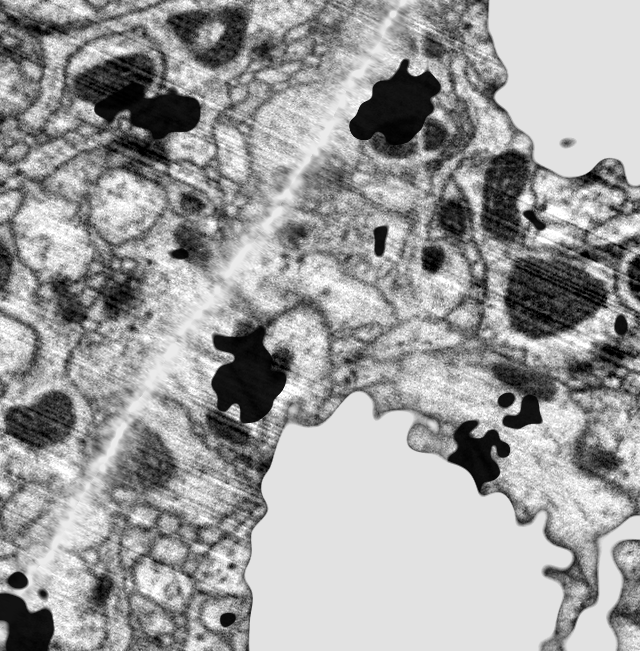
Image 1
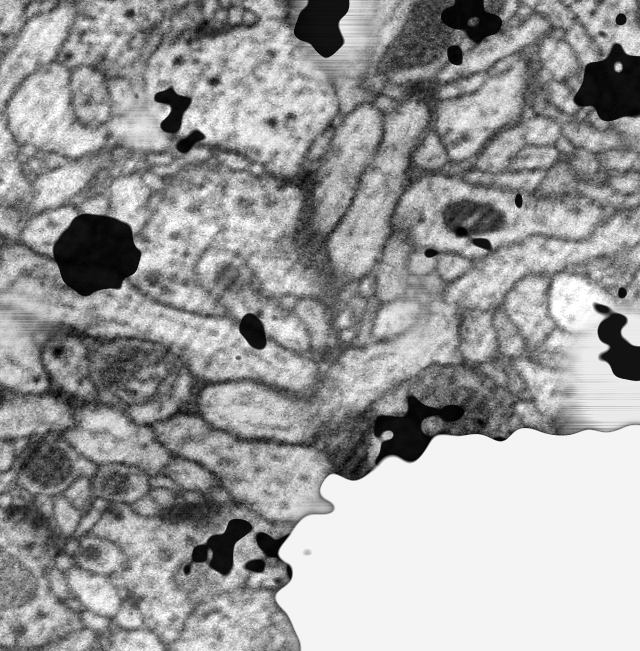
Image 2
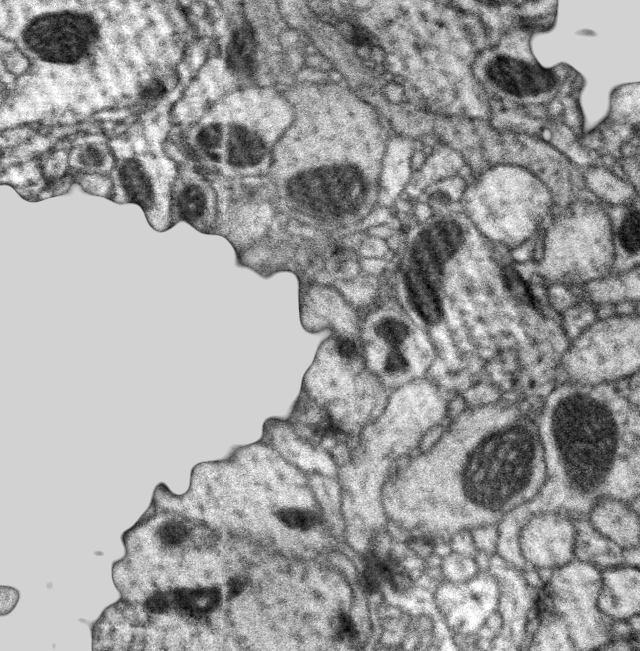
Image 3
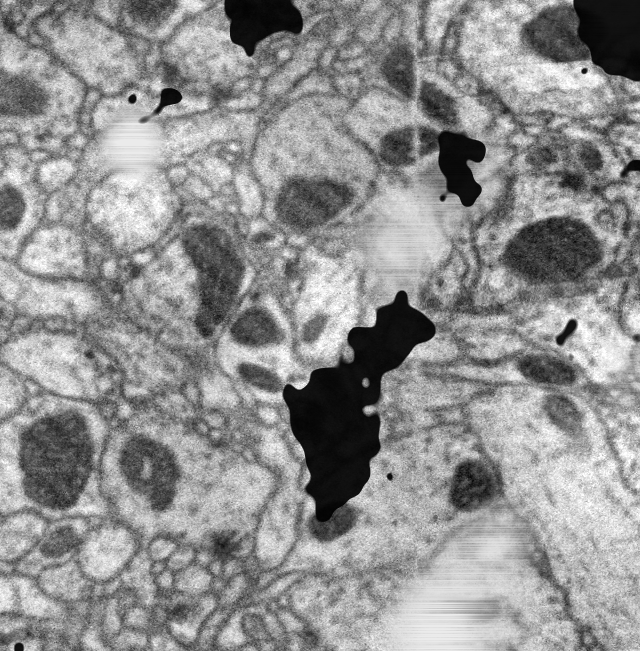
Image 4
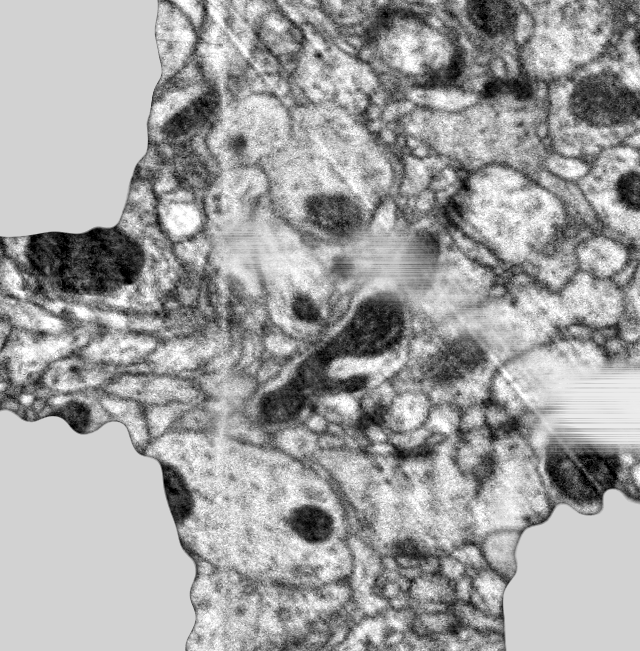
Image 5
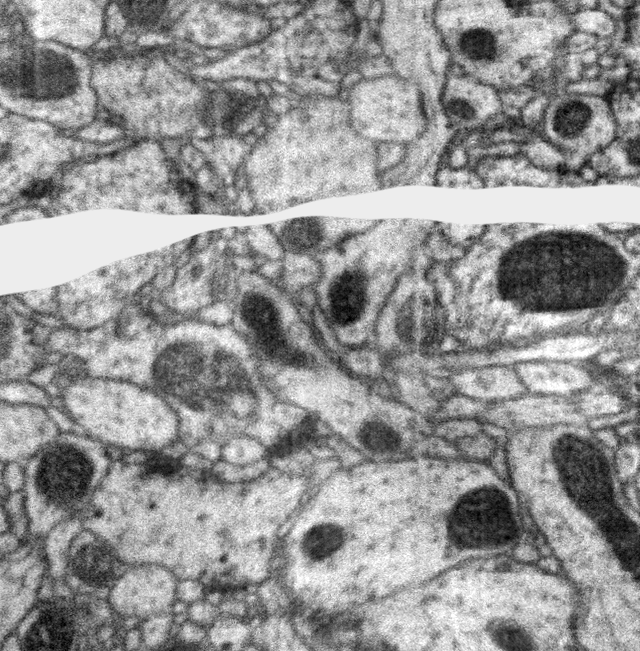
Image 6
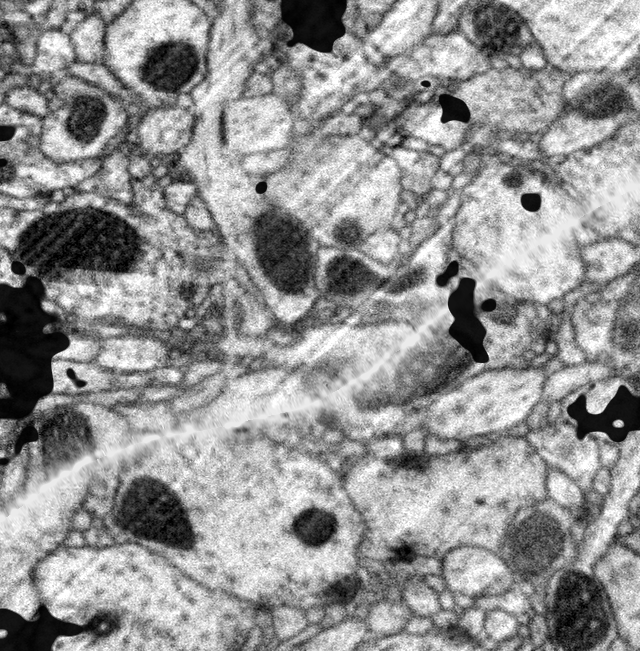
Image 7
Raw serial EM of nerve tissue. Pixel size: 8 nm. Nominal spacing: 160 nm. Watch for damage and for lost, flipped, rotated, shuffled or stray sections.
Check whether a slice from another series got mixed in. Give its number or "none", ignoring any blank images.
2

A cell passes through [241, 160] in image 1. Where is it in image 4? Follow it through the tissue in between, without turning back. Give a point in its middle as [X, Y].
[250, 203]

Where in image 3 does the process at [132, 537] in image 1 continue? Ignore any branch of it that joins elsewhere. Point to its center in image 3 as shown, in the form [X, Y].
[517, 597]

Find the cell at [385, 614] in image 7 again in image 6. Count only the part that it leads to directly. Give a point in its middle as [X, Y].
[230, 637]

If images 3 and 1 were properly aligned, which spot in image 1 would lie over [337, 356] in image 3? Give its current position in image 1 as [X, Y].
[306, 350]

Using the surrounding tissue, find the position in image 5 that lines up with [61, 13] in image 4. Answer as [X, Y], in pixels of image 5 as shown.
[578, 13]

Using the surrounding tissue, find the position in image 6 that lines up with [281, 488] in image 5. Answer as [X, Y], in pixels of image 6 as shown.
[359, 503]

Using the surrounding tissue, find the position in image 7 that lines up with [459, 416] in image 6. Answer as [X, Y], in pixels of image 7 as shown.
[189, 389]

